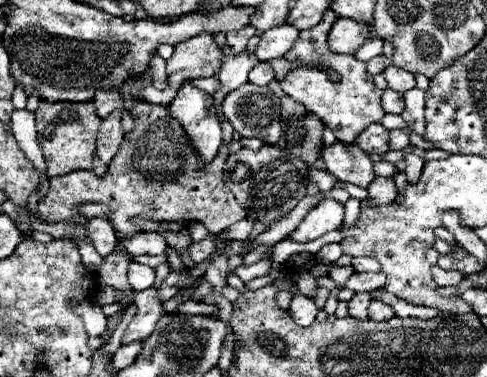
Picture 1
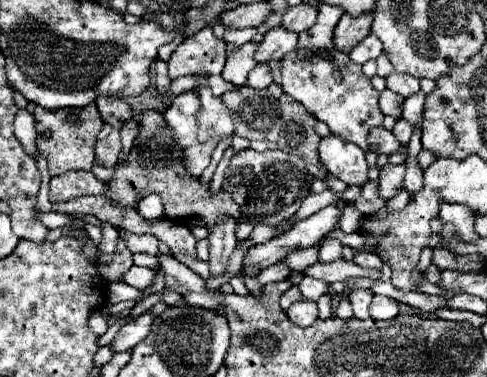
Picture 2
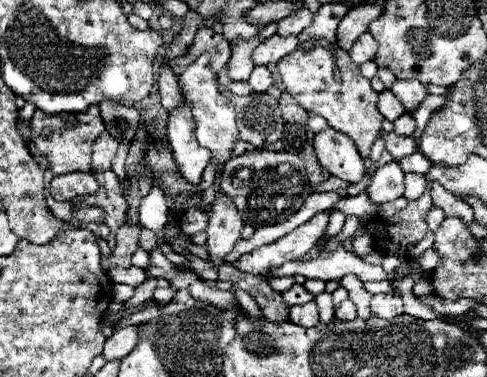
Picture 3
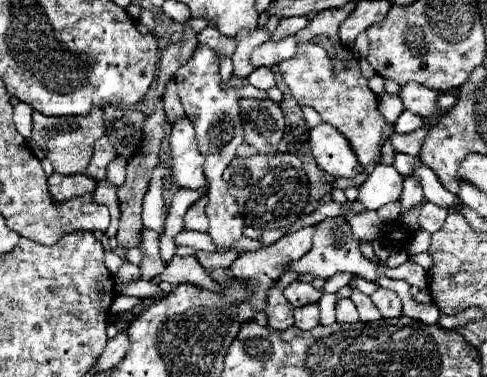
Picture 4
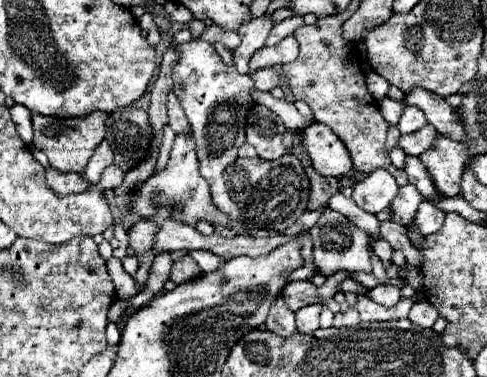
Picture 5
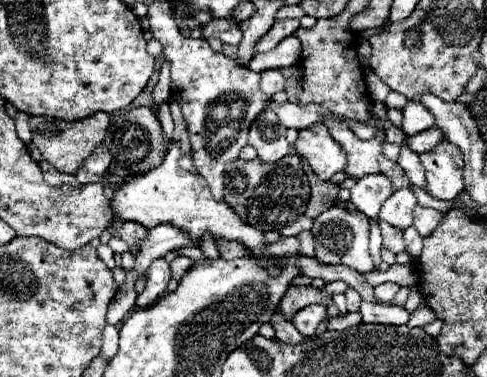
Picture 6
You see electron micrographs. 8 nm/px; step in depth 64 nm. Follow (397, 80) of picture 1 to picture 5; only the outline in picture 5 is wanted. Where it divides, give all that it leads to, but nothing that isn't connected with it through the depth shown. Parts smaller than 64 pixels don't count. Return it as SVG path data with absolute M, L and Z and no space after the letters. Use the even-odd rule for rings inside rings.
M412 88L412 92L404 94L404 102L410 106L416 106L424 112L426 120L440 132L448 134L454 140L468 140L464 128L456 120L456 108L448 106L444 98L436 96L434 92L422 90L422 88Z

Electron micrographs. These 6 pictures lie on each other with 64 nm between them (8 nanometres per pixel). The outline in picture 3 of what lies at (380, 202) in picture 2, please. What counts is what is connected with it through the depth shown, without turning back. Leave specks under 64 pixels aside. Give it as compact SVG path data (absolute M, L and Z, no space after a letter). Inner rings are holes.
M364 190L364 192L360 192L358 196L354 196L354 198L342 198L332 210L342 210L346 216L348 214L354 214L354 216L360 216L360 218L366 218L366 216L378 216L378 210L380 210L380 206L376 204L376 202L372 202L370 200L370 196L368 196L368 192Z

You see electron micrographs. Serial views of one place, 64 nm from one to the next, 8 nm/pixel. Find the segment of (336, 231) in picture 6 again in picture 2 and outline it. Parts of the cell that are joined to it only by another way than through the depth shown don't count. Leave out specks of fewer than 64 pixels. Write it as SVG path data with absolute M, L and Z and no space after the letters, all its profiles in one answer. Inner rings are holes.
M334 260L334 262L330 262L330 264L316 262L316 264L312 264L304 274L312 276L312 278L318 278L318 280L324 280L326 284L344 282L344 280L350 278L350 276L380 278L380 272L378 272L378 270L366 270L366 268L360 268L358 264L346 262L346 260ZM278 262L278 264L274 264L274 266L264 268L264 270L258 274L258 282L260 282L262 286L266 286L268 282L280 282L280 280L288 278L290 272L292 272L292 270L290 270L284 262Z

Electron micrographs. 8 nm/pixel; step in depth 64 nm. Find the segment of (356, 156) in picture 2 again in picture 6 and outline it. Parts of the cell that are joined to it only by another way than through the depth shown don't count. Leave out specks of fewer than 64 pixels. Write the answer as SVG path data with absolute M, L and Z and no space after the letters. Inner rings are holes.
M320 122L300 130L294 150L308 160L312 170L322 180L330 180L336 172L344 172L346 168L346 154L342 152L340 144L330 136L328 128Z

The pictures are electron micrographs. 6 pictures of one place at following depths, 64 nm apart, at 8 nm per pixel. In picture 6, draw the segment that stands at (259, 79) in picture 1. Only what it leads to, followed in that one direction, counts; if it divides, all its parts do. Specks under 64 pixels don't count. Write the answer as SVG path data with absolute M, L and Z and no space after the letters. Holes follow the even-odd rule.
M264 70L264 72L260 72L260 88L262 88L264 94L272 96L278 90L284 90L284 84L286 84L286 78L278 70Z

